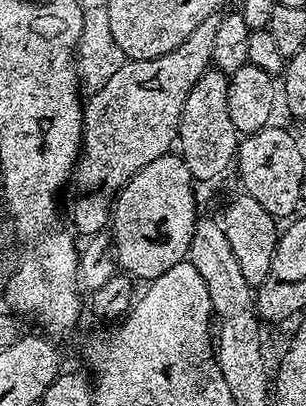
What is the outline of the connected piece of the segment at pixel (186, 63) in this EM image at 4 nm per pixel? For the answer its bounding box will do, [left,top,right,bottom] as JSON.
[70,18,219,236]

